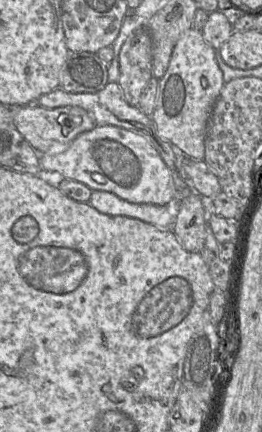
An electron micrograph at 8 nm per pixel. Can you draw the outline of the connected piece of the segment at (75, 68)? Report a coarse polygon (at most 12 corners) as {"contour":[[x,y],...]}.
{"contour":[[69,50],[58,88],[96,93],[109,82],[97,53]]}

